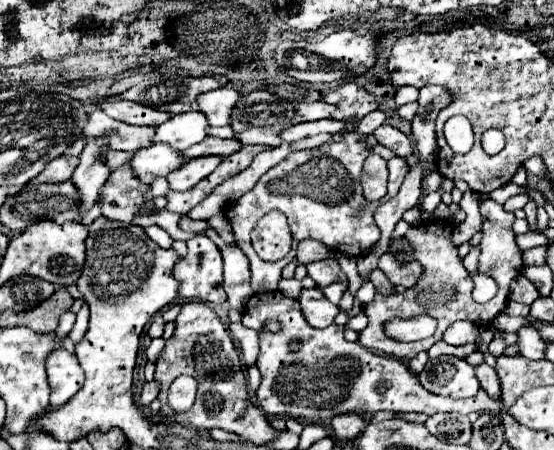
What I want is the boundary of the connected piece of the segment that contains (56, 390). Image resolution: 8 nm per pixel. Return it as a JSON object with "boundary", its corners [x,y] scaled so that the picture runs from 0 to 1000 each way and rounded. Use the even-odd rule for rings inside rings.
{"boundary":[[[119,776],[97,780],[83,802],[83,820],[87,820],[87,851],[94,860],[90,900],[112,904],[152,856],[152,824],[144,820],[141,798]]]}

